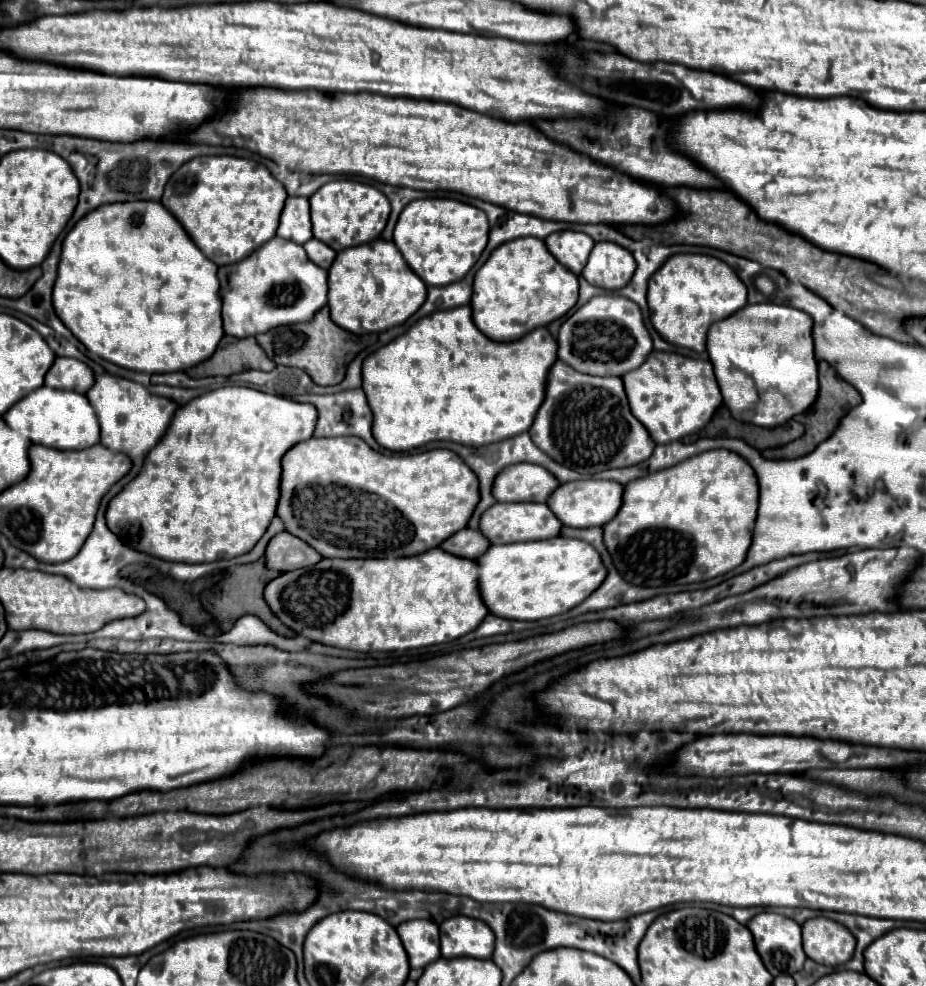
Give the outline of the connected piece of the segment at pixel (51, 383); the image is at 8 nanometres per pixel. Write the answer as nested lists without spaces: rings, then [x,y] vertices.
[[[55,358],[45,376],[45,386],[85,394],[93,386],[93,372],[87,364],[75,358]]]

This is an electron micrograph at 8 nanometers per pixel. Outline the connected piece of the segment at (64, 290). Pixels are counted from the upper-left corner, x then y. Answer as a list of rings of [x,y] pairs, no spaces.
[[[161,202],[107,204],[83,216],[63,240],[53,286],[53,308],[73,336],[99,358],[135,372],[177,372],[207,360],[221,336],[217,266],[195,248],[183,226]]]

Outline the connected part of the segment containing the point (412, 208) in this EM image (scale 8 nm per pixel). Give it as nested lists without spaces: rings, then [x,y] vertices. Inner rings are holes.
[[[423,198],[403,208],[393,232],[393,242],[425,284],[447,286],[461,280],[473,268],[487,246],[487,234],[489,224],[483,210],[451,198]]]

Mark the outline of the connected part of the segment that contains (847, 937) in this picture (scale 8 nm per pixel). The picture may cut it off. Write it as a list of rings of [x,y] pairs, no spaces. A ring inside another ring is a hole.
[[[819,916],[803,924],[803,950],[817,964],[841,966],[851,960],[855,938],[843,924]]]

